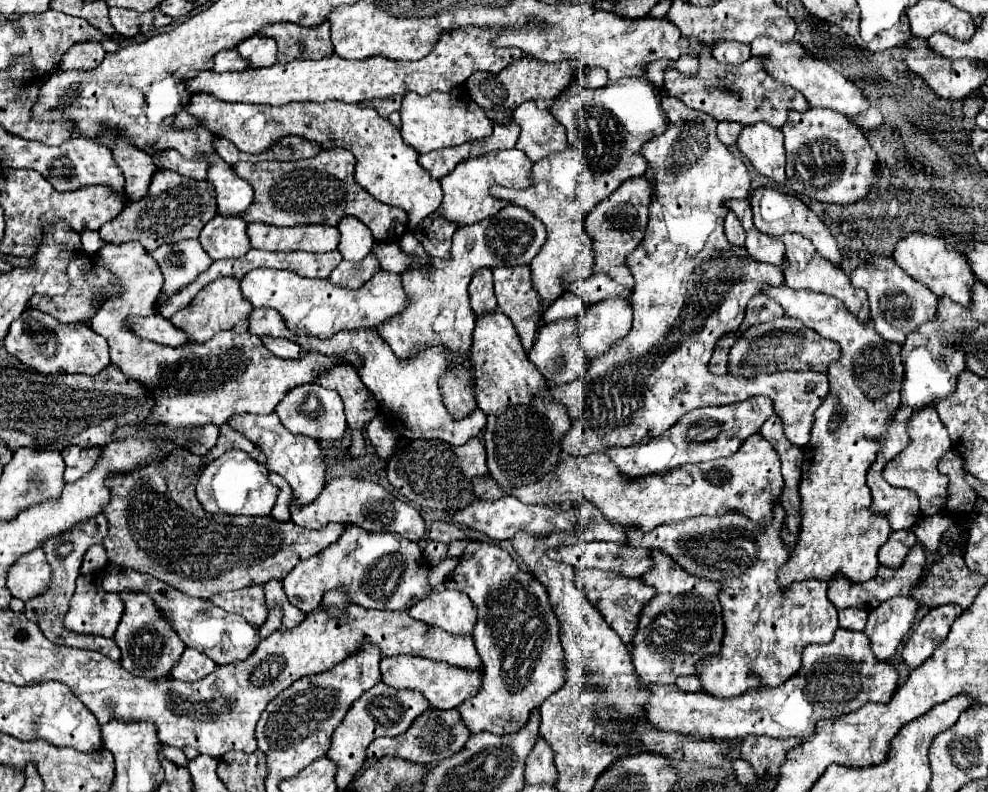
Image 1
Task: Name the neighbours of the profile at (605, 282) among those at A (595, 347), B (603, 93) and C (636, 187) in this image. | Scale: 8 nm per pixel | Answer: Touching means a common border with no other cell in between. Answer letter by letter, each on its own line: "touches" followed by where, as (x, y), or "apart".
A: touches (607, 298)
B: touches (585, 278)
C: touches (613, 279)

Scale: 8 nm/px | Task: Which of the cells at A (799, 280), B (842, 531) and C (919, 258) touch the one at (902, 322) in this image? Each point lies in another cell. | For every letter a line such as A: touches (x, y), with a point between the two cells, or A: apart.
A: touches (866, 296)
B: touches (882, 336)
C: touches (913, 277)

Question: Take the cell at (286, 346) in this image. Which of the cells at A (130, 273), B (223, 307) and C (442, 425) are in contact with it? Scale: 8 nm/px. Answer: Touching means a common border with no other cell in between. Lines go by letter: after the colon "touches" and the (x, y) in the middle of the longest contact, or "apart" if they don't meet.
A: touches (276, 354)
B: apart
C: touches (285, 338)

